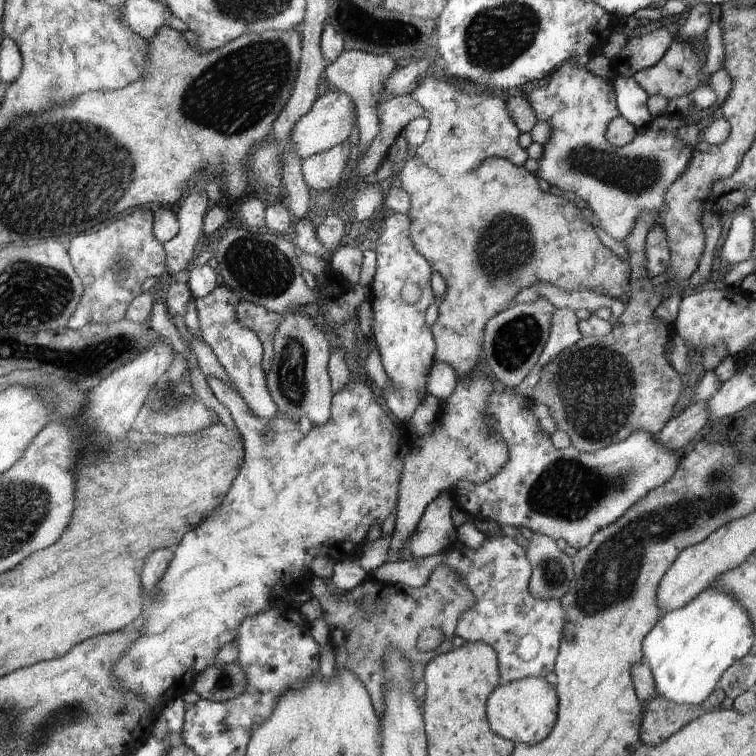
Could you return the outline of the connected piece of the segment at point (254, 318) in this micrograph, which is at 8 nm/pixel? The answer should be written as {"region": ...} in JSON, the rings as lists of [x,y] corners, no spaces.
{"region":[[[240,301],[236,305],[238,322],[252,331],[262,343],[263,354],[261,368],[268,373],[273,361],[273,338],[282,315],[270,314],[264,307],[256,306],[248,301]]]}

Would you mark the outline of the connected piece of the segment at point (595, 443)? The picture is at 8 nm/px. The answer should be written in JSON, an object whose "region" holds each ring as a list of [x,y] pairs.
{"region":[[[644,211],[640,215],[630,234],[622,243],[628,249],[627,263],[631,268],[631,285],[625,298],[624,313],[616,319],[610,334],[603,337],[582,337],[576,344],[561,352],[552,362],[541,370],[541,378],[535,385],[532,400],[545,404],[551,412],[558,430],[568,434],[572,446],[582,452],[618,444],[626,440],[632,433],[644,431],[657,435],[672,418],[672,409],[682,390],[681,374],[667,361],[665,348],[669,336],[674,331],[671,324],[654,319],[654,311],[666,296],[666,289],[653,286],[647,278],[645,238],[647,232],[657,222],[657,214]]]}

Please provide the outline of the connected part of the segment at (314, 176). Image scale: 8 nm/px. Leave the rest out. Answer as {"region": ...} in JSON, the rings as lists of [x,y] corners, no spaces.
{"region":[[[350,141],[333,146],[330,150],[309,156],[303,161],[304,180],[310,188],[320,191],[329,191],[330,188],[340,185],[343,173],[353,157],[355,147]]]}

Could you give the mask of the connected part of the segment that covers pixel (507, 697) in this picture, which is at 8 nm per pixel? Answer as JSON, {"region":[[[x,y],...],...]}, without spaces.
{"region":[[[526,677],[517,681],[510,681],[507,685],[499,684],[488,697],[486,710],[488,710],[488,724],[492,732],[498,736],[512,740],[512,742],[522,743],[528,746],[542,742],[554,728],[557,719],[558,699],[555,688],[543,678]]]}

